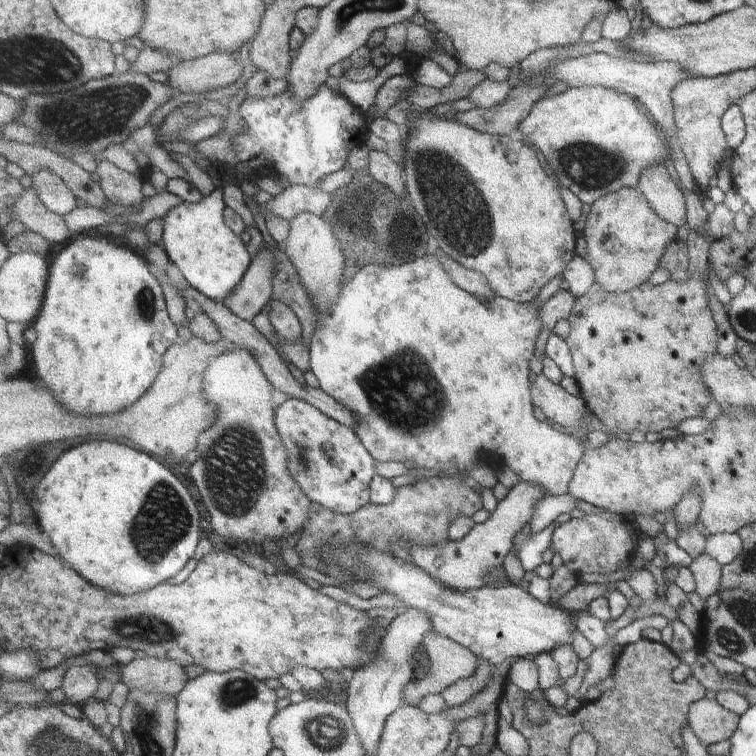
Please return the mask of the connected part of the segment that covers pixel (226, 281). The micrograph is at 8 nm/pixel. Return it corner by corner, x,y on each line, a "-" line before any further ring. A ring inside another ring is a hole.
221,187
214,188
198,203
182,203
164,219
164,233
160,244
168,259
181,270
190,288
217,302
225,301
244,281
245,274
253,263
248,244
227,226
223,210
225,202

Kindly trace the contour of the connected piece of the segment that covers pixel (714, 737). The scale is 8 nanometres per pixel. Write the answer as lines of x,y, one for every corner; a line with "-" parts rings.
713,698
692,701
687,711
688,726
705,748
731,737
738,726
737,714
725,710

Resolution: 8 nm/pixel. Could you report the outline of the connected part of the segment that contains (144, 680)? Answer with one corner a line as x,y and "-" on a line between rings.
146,656
133,659
129,664
121,667
122,681
129,690
139,688
139,690
157,693
171,694
177,697
188,685
189,678
185,671
185,666
176,659
154,658

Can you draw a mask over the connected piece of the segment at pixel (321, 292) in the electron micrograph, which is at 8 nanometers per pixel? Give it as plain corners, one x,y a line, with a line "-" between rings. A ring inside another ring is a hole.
309,212
297,214
290,221
289,239
283,252
288,255
292,265
298,271
300,280
319,309
319,313
329,308
329,304
335,302
337,296
341,296
341,288
344,286
341,284
341,278
345,270
345,256
339,240
335,240
331,226
322,217

